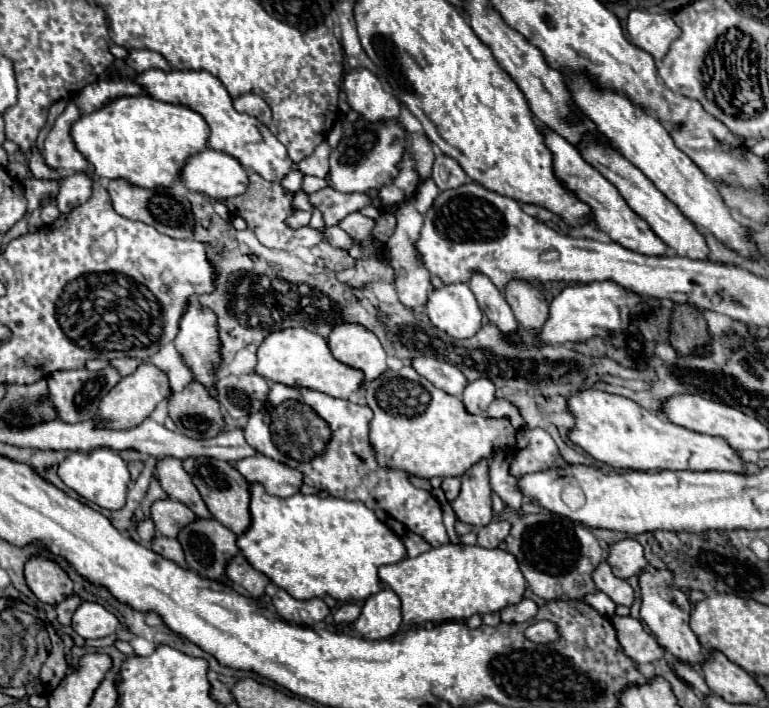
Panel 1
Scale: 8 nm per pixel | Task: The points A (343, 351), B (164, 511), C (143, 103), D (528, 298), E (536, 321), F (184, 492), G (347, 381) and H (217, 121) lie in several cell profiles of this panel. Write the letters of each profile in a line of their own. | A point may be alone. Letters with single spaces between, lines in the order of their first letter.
A
B
C
D E
F
G
H

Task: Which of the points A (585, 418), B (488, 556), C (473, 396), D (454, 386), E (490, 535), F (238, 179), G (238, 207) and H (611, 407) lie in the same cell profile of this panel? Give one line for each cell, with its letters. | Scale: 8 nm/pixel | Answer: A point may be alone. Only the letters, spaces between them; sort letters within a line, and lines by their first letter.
A H
B
C
D
E
F
G

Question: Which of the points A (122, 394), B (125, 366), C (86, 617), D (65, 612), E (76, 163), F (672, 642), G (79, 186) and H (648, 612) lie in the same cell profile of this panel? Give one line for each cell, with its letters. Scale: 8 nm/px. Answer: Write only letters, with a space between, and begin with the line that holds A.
A
B
C
D
E
F H
G

